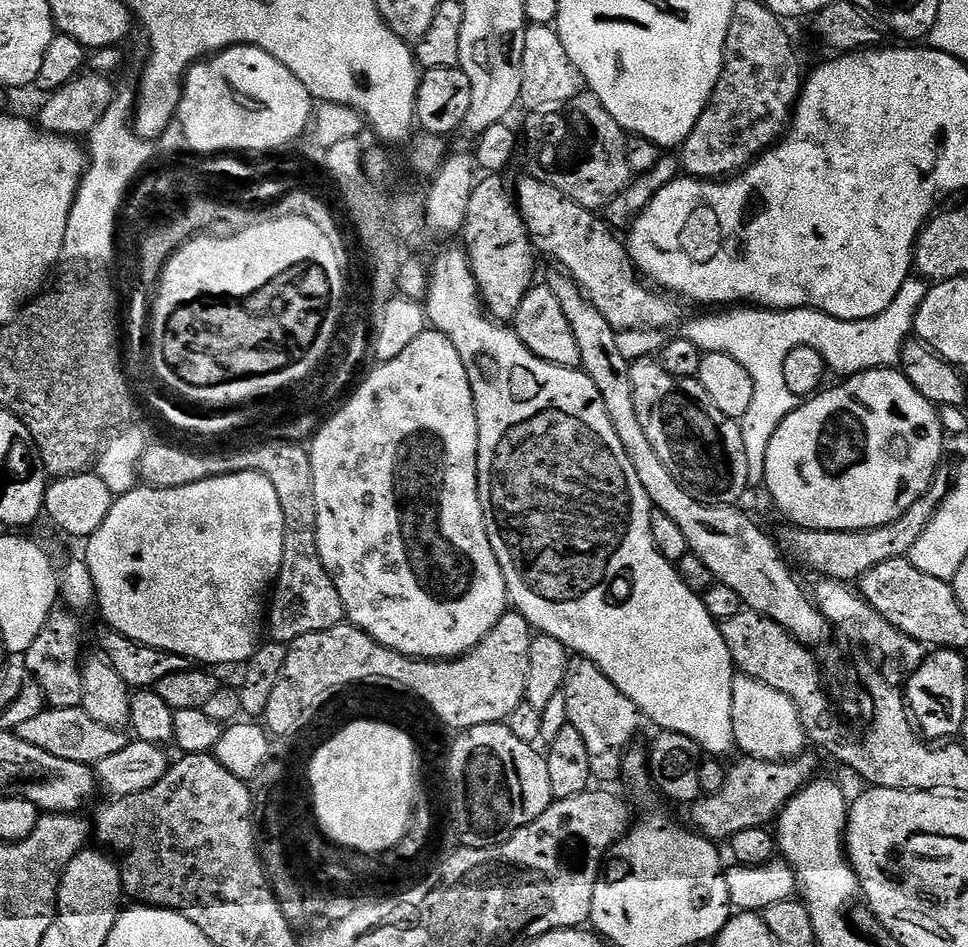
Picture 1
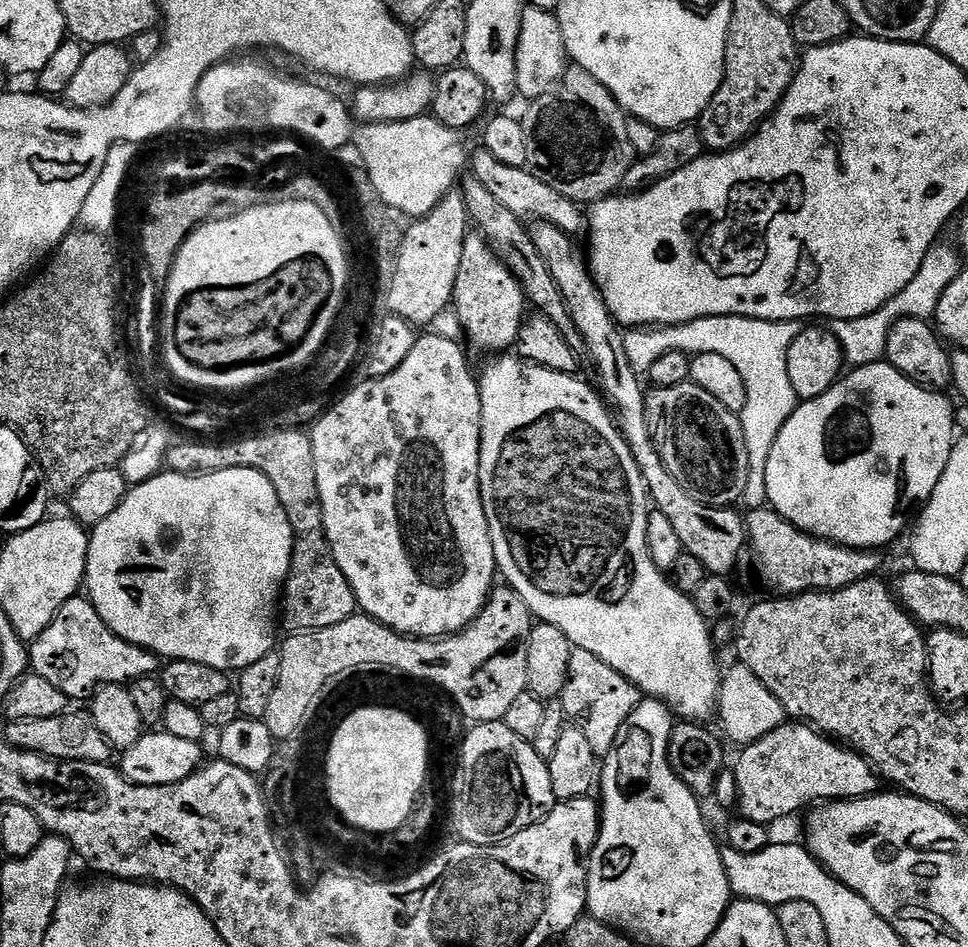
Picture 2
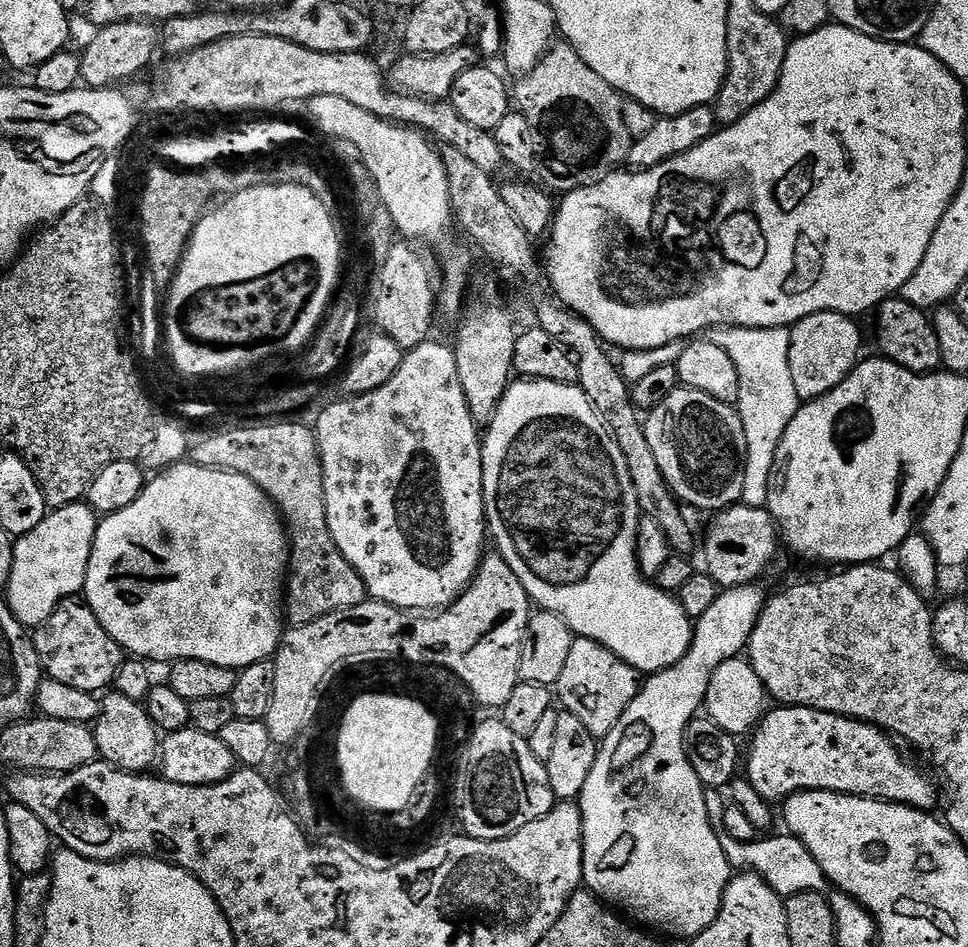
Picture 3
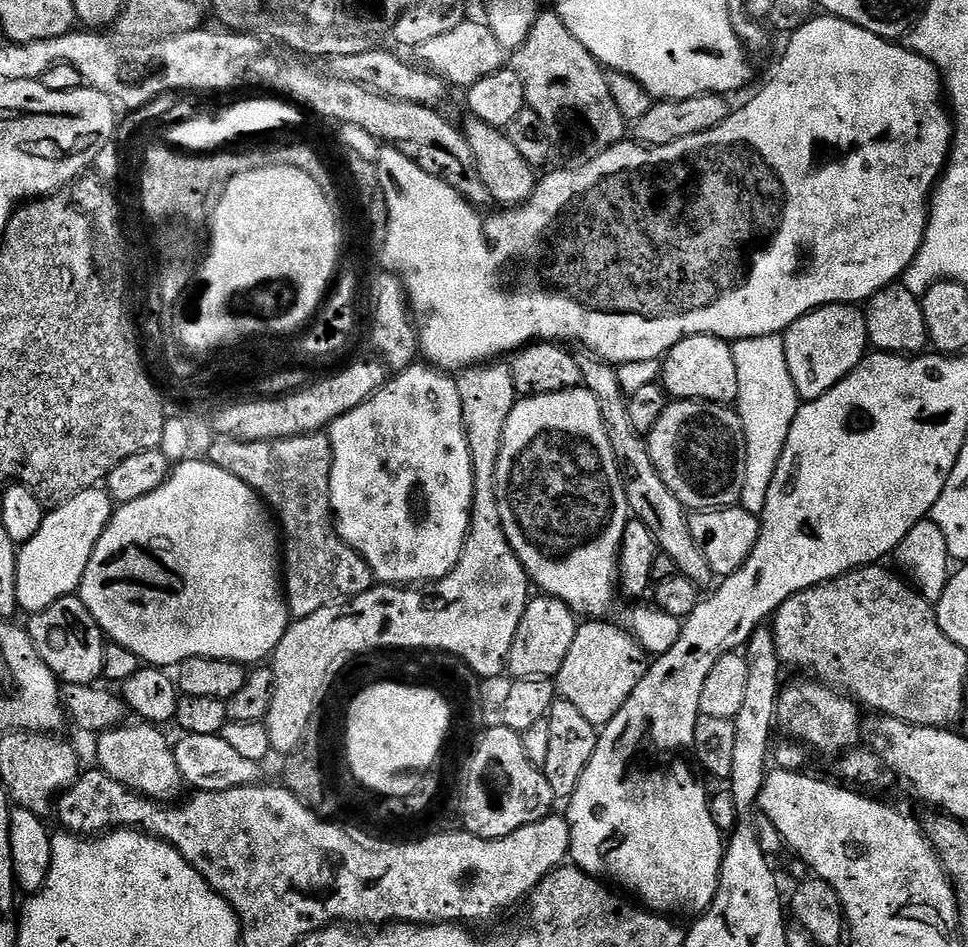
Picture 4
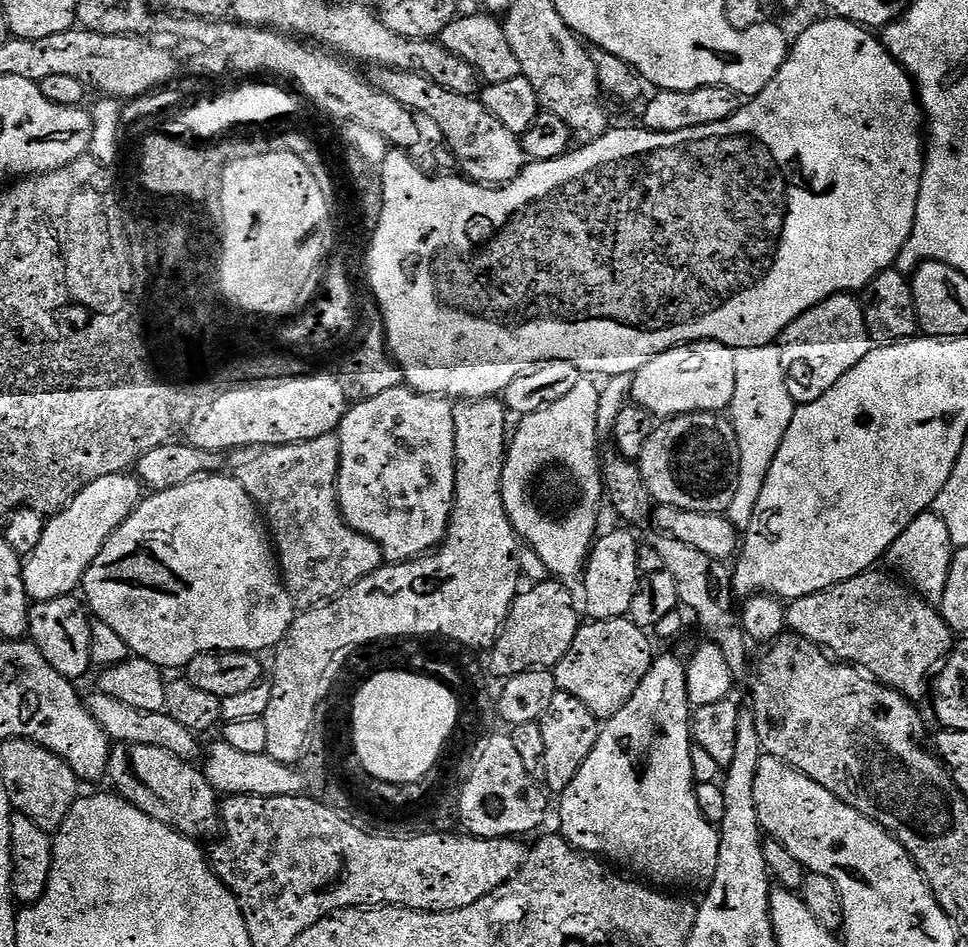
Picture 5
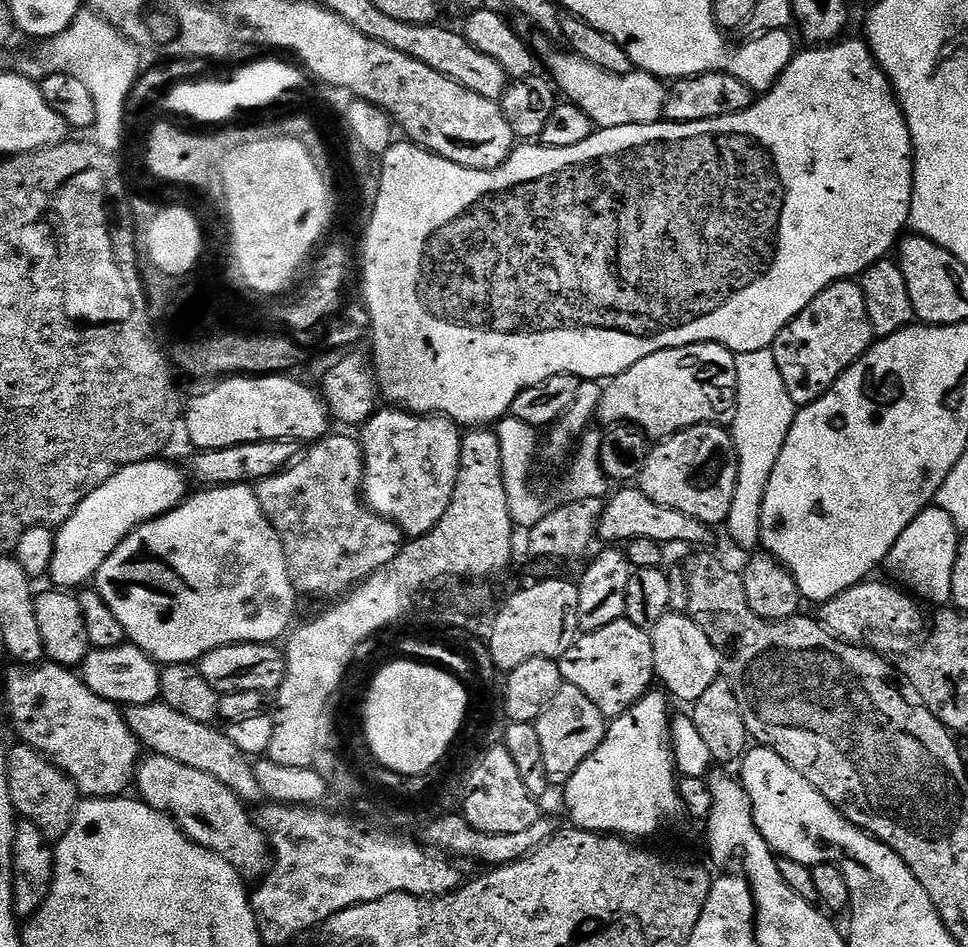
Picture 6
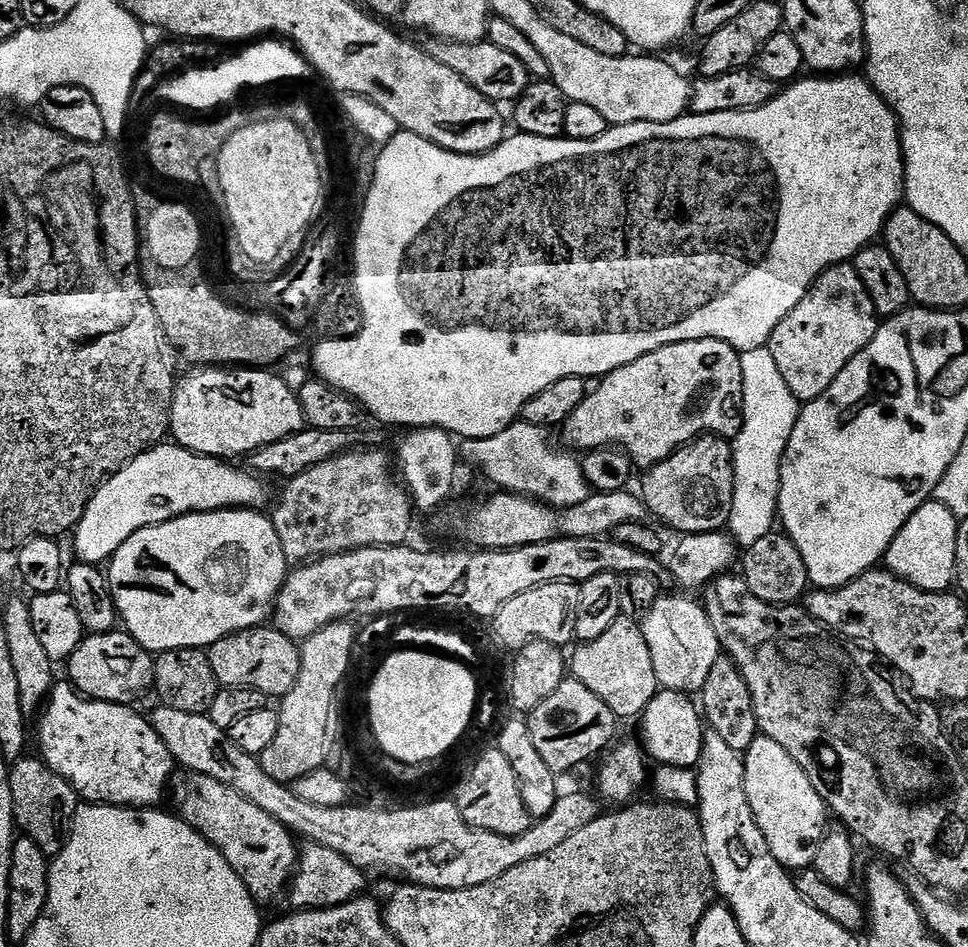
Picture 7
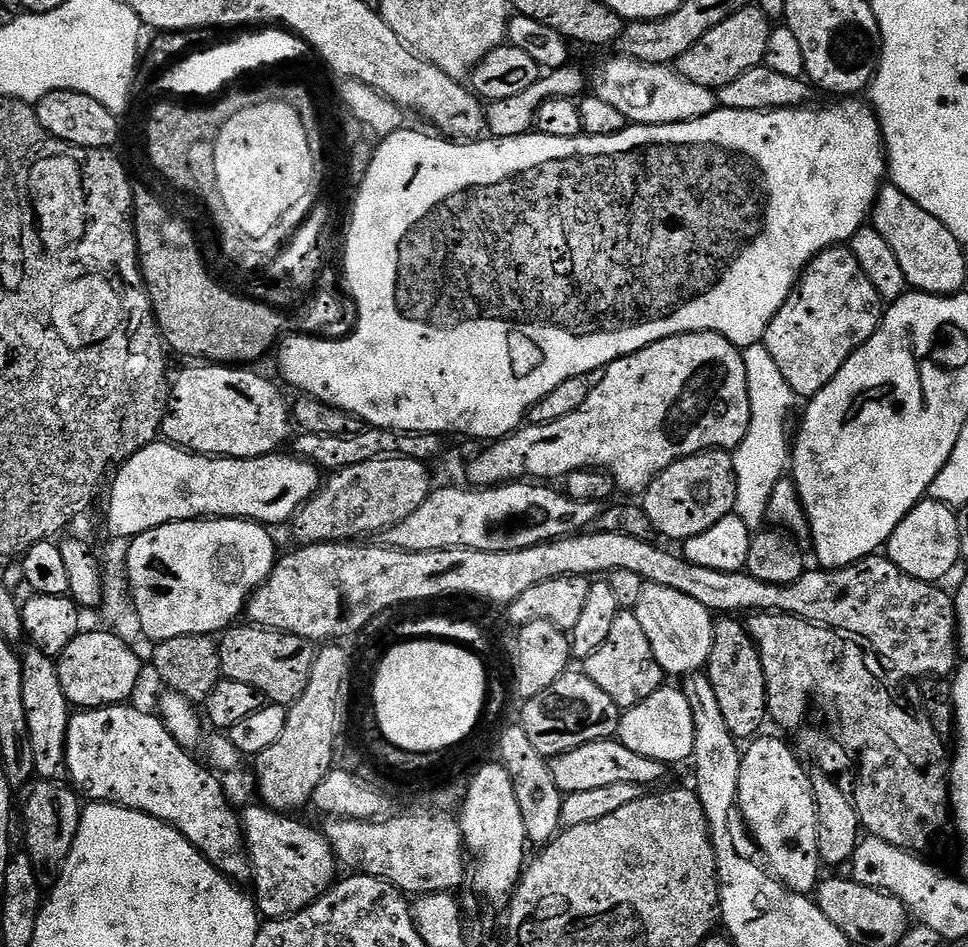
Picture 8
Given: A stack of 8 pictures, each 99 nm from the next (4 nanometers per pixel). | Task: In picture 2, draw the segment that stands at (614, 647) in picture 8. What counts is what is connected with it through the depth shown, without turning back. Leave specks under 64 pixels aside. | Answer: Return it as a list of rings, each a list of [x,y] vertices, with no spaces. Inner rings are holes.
[[[573,648],[566,686],[561,690],[558,699],[564,707],[565,717],[580,728],[582,734],[586,734],[594,754],[602,758],[614,746],[618,730],[622,730],[626,718],[630,718],[632,711],[640,705],[642,693],[622,674],[618,674],[614,666],[606,666],[606,662],[598,658],[598,654]]]

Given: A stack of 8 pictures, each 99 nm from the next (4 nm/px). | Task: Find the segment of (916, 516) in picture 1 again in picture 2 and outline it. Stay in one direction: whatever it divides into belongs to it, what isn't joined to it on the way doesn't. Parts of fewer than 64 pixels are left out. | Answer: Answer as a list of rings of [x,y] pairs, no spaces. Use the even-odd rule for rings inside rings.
[[[770,506],[751,509],[751,511],[747,513],[744,522],[744,531],[746,533],[746,544],[750,549],[750,556],[752,552],[752,560],[756,563],[756,572],[760,575],[761,582],[768,588],[777,588],[777,590],[780,591],[777,593],[784,598],[789,596],[800,596],[803,592],[833,592],[834,590],[842,590],[846,586],[854,586],[854,582],[873,579],[873,577],[879,573],[876,571],[878,571],[884,564],[884,560],[880,557],[881,553],[879,551],[869,550],[866,548],[848,548],[845,544],[834,544],[830,540],[819,540],[816,536],[809,536],[808,533],[798,530],[789,522],[789,520],[782,519],[782,517]]]

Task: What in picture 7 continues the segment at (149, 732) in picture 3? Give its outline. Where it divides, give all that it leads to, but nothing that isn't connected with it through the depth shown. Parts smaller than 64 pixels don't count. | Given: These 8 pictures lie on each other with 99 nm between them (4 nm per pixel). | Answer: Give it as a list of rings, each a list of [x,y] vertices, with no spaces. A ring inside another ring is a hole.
[[[188,772],[180,781],[178,780],[175,781],[174,792],[176,788],[176,804],[180,807],[178,809],[180,819],[185,820],[194,831],[201,832],[227,858],[234,874],[238,874],[238,878],[242,878],[242,882],[246,884],[256,901],[264,902],[264,900],[274,899],[275,896],[283,897],[292,879],[292,874],[296,870],[297,837],[293,836],[286,826],[282,826],[282,822],[278,822],[278,818],[270,818],[270,814],[266,814],[266,810],[254,806],[254,802],[242,798],[242,794],[238,794],[238,790],[234,790],[214,778],[206,778],[197,772]]]

